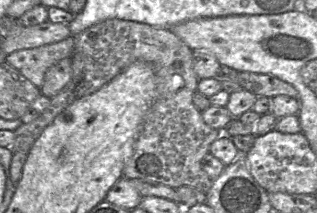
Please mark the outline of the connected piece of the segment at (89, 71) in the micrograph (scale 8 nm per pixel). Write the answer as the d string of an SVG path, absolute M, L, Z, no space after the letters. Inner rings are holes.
M109 19L74 36L74 54L82 54L84 79L77 98L90 95L136 61L151 65L156 77L155 98L147 110L132 156L123 168L123 177L141 179L172 188L192 186L208 193L213 179L202 168L202 159L223 130L208 126L193 103L199 78L193 69L193 50L168 28Z

